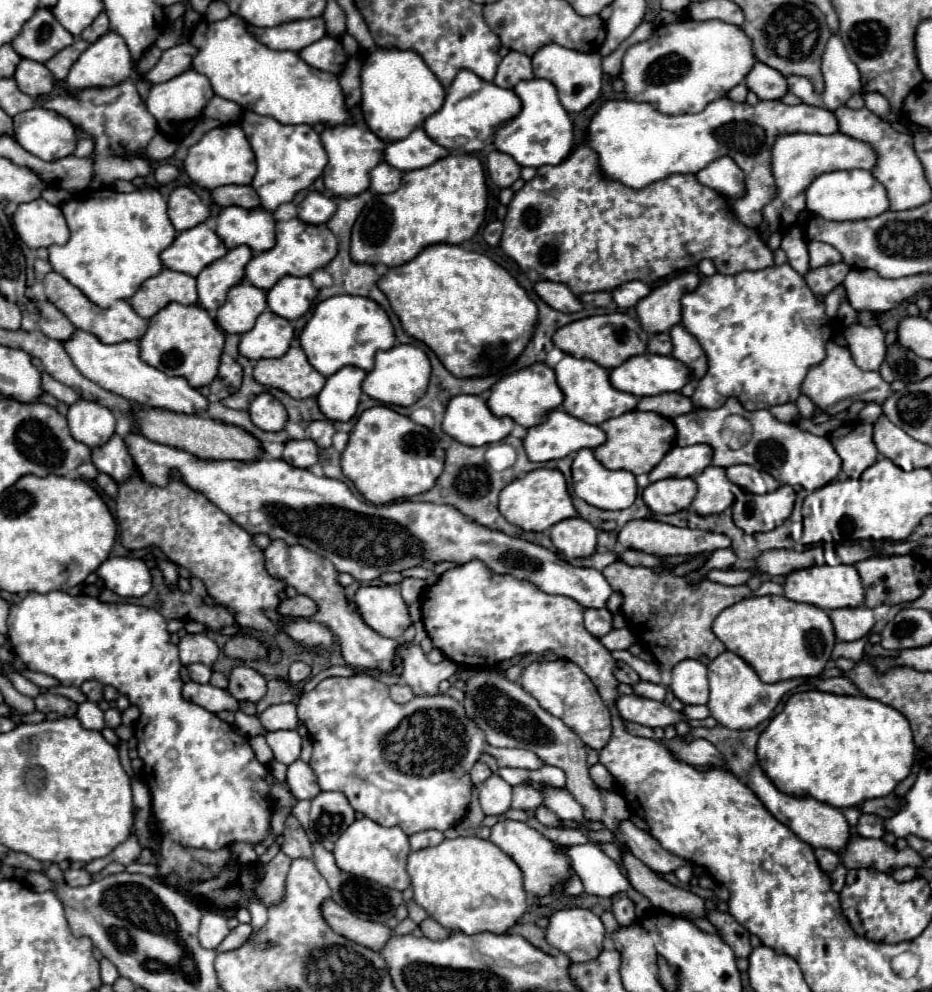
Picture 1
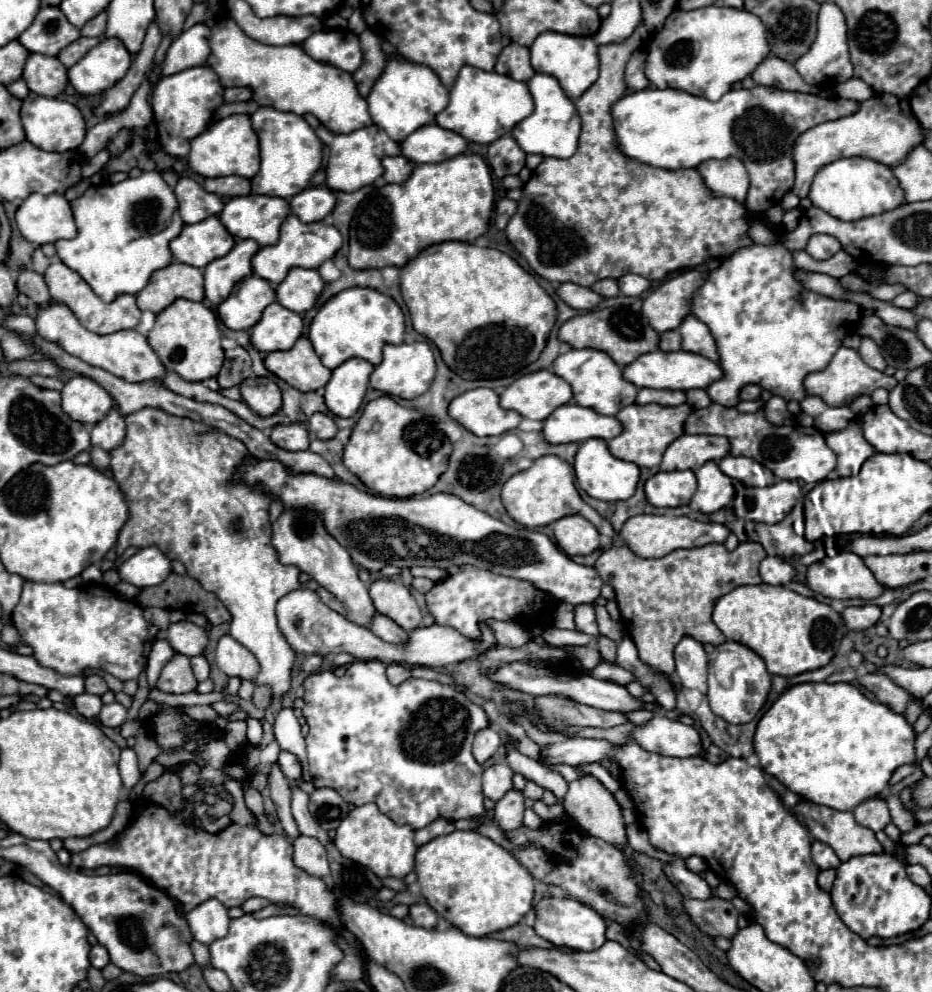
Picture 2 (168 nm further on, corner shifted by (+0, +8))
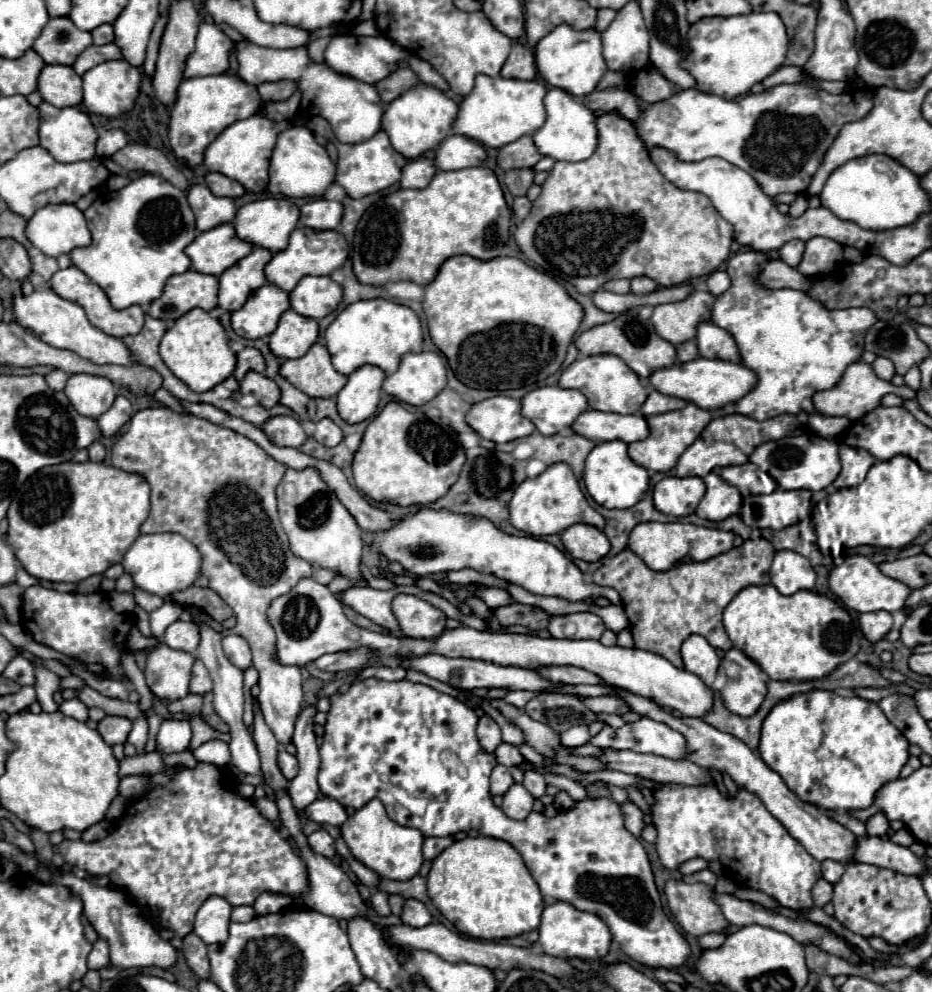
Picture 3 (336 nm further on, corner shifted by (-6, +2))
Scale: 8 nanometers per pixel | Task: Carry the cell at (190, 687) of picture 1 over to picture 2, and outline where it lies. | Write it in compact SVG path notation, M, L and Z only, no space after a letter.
M175 655L161 671L159 681L157 681L157 689L165 691L165 693L189 693L197 689L197 679L191 671L189 665L189 657L183 655Z

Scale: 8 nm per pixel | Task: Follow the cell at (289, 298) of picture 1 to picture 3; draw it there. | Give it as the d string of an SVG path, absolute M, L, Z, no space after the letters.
M303 277L291 297L291 309L303 317L323 319L329 315L343 297L343 289L331 277Z

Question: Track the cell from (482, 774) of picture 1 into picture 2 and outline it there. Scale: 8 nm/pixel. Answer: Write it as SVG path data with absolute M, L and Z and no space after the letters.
M483 729L475 735L475 743L473 743L473 757L477 763L485 763L489 757L495 755L497 747L501 745L501 739L497 735L497 731L493 729Z

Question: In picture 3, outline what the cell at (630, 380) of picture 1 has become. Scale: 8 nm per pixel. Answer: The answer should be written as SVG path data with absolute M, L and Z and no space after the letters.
M699 357L695 361L689 363L675 363L673 367L655 371L649 377L649 383L671 397L679 397L685 401L695 403L697 407L705 409L705 411L715 411L715 409L723 409L723 407L731 407L735 405L741 397L745 397L757 383L757 375L755 371L751 371L749 367L741 365L741 363L731 363L731 361L721 361L721 359L705 359Z

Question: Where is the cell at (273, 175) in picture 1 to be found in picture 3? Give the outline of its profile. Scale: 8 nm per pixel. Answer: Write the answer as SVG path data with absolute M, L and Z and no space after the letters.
M291 127L277 137L269 167L269 193L283 197L323 197L335 179L335 163L307 127Z

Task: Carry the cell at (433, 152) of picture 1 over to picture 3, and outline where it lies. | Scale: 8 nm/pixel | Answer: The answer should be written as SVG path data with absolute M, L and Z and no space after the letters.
M449 135L435 149L435 167L441 171L457 171L483 165L487 151L481 143L465 135Z

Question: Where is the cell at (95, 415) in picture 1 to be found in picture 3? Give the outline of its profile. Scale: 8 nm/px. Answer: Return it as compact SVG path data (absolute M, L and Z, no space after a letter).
M87 373L71 375L63 391L69 395L73 407L77 407L77 413L91 419L103 415L117 397L117 389L107 377Z

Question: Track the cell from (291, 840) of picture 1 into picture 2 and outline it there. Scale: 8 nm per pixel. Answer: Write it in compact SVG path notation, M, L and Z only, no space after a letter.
M273 765L271 773L269 773L269 787L271 787L271 799L275 803L277 809L277 817L285 829L285 835L289 839L299 837L299 829L297 823L293 819L291 813L291 789L289 789L289 779L283 777L281 769L277 765Z

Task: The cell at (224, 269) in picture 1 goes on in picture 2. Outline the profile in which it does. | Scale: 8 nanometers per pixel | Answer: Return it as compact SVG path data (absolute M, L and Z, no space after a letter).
M251 239L237 241L235 247L211 261L205 269L205 299L209 299L215 307L225 301L233 289L235 283L239 283L243 277L249 277L253 273L251 269L251 257L257 253L259 245Z

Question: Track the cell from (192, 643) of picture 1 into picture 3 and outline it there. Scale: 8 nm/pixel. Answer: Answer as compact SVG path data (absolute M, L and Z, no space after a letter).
M175 621L165 629L163 641L173 649L193 653L197 649L197 643L199 643L197 625L193 621L187 621L187 623L185 621Z

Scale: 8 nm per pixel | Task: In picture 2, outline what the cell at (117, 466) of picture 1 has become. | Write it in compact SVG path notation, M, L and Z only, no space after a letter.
M111 409L107 417L97 423L91 431L91 445L101 447L103 451L113 451L125 441L125 419L117 413L117 409Z

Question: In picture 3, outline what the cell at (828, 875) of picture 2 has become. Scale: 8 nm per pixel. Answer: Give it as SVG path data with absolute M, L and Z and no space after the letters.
M819 879L819 881L813 885L813 889L811 889L811 897L813 897L813 903L815 903L817 907L823 907L823 905L829 903L831 897L833 897L833 885L827 883L825 879Z

